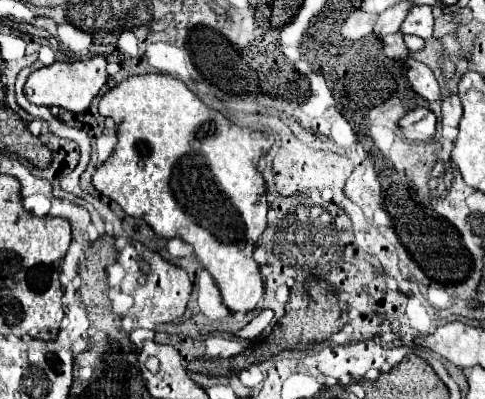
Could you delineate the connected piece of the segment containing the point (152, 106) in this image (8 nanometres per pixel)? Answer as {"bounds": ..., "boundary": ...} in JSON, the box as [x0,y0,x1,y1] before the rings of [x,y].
{"bounds":[94,75,266,311],"boundary":[[[134,75],[124,79],[114,89],[106,91],[98,103],[102,117],[112,117],[116,123],[118,143],[94,177],[94,187],[116,201],[130,217],[144,219],[158,237],[180,237],[194,247],[204,269],[214,277],[222,301],[230,311],[254,311],[264,295],[260,269],[252,257],[256,241],[266,229],[266,187],[256,169],[262,157],[260,135],[252,129],[238,127],[220,111],[206,107],[182,81],[172,75]]]}

